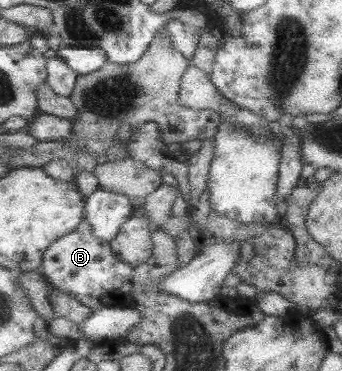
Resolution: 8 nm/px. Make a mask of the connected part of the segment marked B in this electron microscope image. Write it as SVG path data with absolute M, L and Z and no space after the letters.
M84 219L83 223L73 232L68 233L61 240L54 241L44 253L41 271L47 276L47 281L55 291L63 292L78 299L91 308L133 306L134 271L135 268L126 261L121 261L112 252L111 241L103 241L92 232L92 225Z

